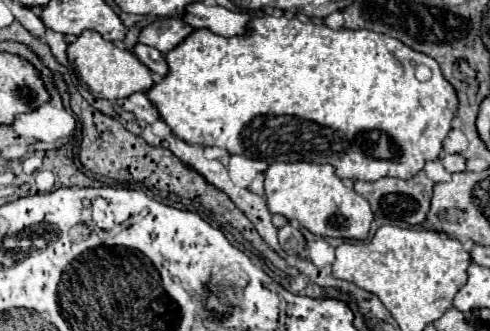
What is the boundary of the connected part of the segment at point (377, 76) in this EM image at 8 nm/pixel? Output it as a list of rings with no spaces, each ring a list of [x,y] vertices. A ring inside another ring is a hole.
[[[258,16],[248,22],[248,30],[242,36],[222,38],[218,34],[212,34],[210,30],[194,30],[186,40],[182,40],[176,48],[172,48],[166,56],[168,62],[168,74],[154,84],[146,96],[162,116],[162,120],[170,126],[172,134],[188,144],[200,144],[200,146],[218,146],[228,150],[230,154],[244,154],[246,158],[264,160],[268,164],[274,162],[316,162],[316,164],[330,164],[336,170],[338,178],[348,180],[380,180],[384,176],[396,176],[396,178],[412,178],[416,172],[424,168],[428,160],[440,158],[442,142],[452,130],[452,118],[458,110],[458,98],[454,94],[454,88],[442,78],[438,62],[426,54],[418,54],[416,50],[410,50],[396,38],[390,38],[386,34],[378,34],[372,30],[332,30],[324,24],[314,22],[300,22],[298,18],[276,18],[276,16]]]

